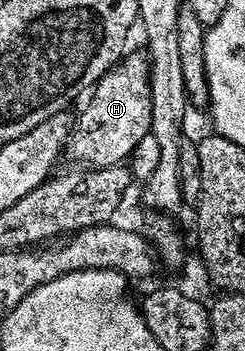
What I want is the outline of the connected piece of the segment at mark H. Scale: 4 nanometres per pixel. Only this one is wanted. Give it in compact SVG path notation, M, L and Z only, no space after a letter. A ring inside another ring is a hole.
M128 52L119 64L113 65L108 73L103 74L100 81L95 82L89 93L91 102L88 103L87 109L81 110L74 118L74 125L71 134L68 135L65 150L66 159L75 161L71 163L82 163L93 169L122 165L130 158L133 147L137 147L137 143L141 143L141 139L145 139L145 135L151 131L151 70L149 61L142 52L139 52L140 54L130 53Z

